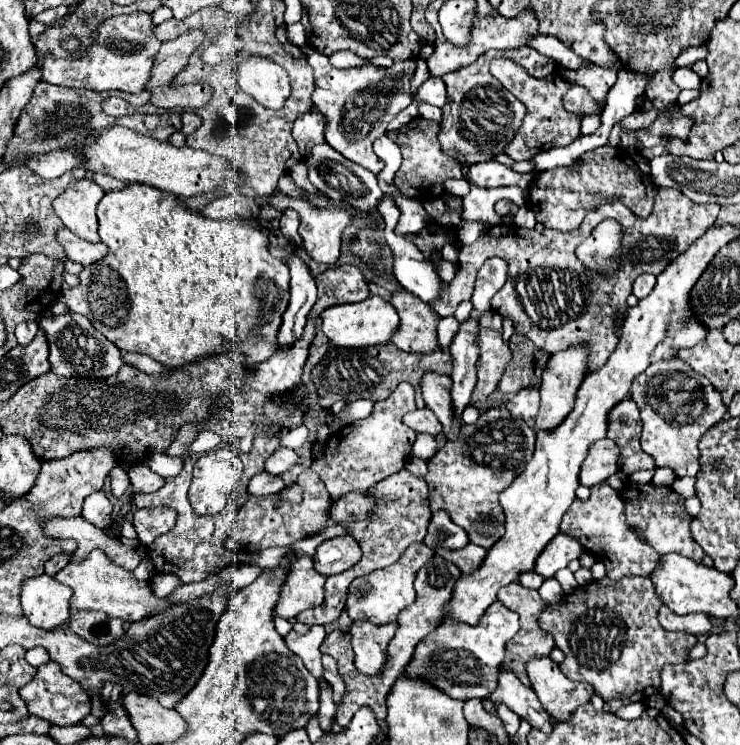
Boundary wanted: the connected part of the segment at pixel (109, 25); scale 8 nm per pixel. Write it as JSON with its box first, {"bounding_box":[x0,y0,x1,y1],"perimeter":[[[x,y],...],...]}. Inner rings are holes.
{"bounding_box":[44,13,162,93],"perimeter":[[[130,13],[110,17],[100,25],[100,37],[92,45],[92,49],[82,53],[82,59],[54,59],[52,55],[44,61],[44,81],[54,85],[68,87],[84,87],[92,91],[128,91],[142,93],[150,81],[150,73],[154,67],[154,57],[160,49],[162,41],[154,35],[154,23],[150,13]]]}

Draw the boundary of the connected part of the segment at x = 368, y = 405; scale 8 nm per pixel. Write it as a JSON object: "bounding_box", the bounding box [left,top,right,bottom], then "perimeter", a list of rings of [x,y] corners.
{"bounding_box":[328,399,374,423],"perimeter":[[[360,399],[360,401],[354,401],[354,403],[350,403],[346,409],[342,409],[338,415],[328,415],[328,423],[334,419],[334,417],[342,417],[346,423],[354,423],[354,421],[358,421],[358,419],[364,419],[364,417],[368,417],[370,413],[372,413],[372,409],[374,409],[374,403],[372,401],[366,401],[366,399]]]}

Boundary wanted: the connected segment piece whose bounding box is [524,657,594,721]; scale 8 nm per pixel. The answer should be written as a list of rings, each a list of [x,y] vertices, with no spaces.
[[[534,657],[524,667],[532,689],[552,721],[566,721],[574,709],[590,703],[594,689],[586,683],[570,681],[550,657]]]

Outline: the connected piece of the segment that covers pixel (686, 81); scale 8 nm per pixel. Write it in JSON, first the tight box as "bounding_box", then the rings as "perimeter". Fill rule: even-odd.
{"bounding_box":[674,67,700,89],"perimeter":[[[680,67],[674,71],[674,81],[682,89],[698,89],[700,87],[700,77],[692,71],[692,67]]]}

